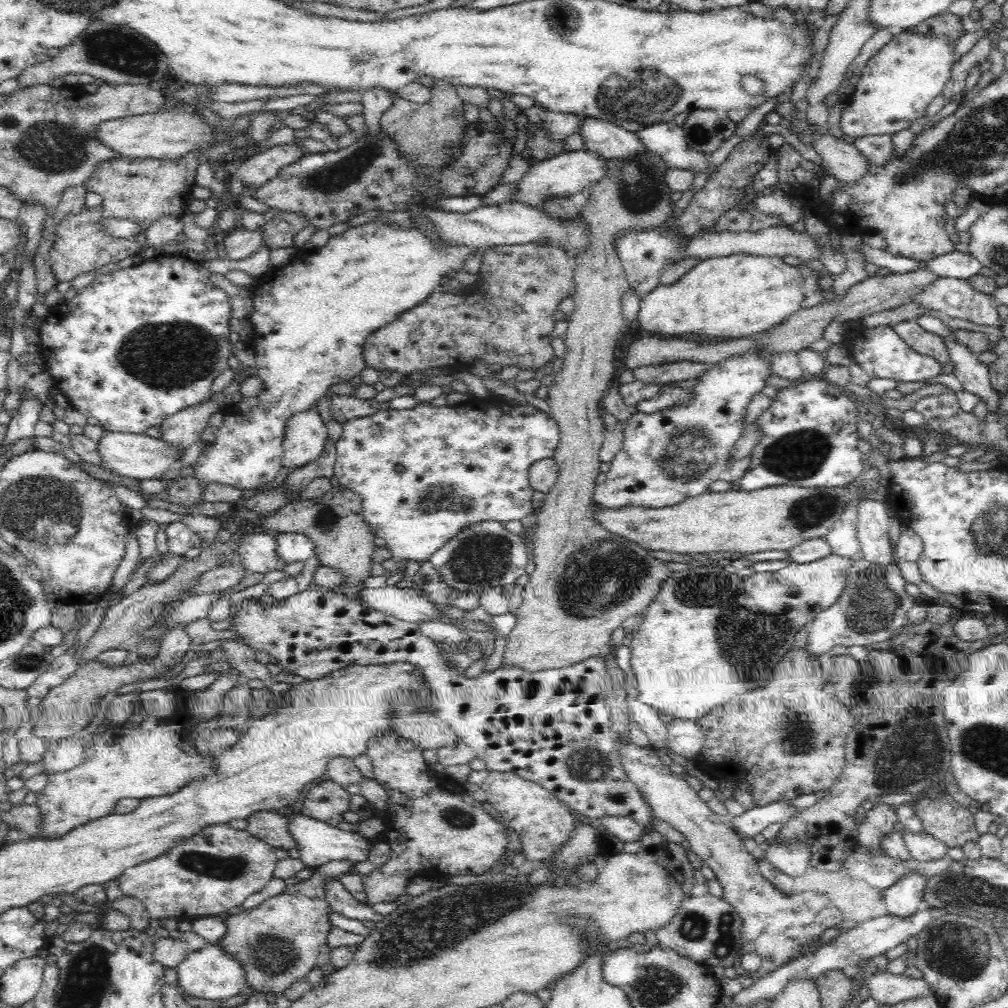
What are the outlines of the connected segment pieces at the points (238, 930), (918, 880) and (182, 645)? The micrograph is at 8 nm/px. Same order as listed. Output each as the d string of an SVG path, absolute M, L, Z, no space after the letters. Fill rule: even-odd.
M332 861L328 864L316 867L313 869L313 875L308 880L303 880L296 885L287 885L286 890L277 896L268 897L264 899L257 907L249 911L242 911L237 915L231 915L226 920L226 932L224 933L224 940L220 940L219 946L222 947L228 954L231 954L243 966L245 972L246 982L248 986L252 986L254 990L259 990L260 993L275 992L280 995L281 991L285 991L289 986L292 986L298 979L302 979L316 966L316 958L320 954L320 948L327 944L328 934L332 925L330 924L330 915L332 914L328 901L325 895L325 884L332 879L345 879L350 869L350 861Z
M908 873L897 880L883 891L887 914L900 919L915 915L925 907L923 894L926 885L926 877L918 873Z
M174 624L170 628L166 628L166 632L162 636L162 640L158 644L160 652L158 652L158 663L160 665L172 665L173 663L181 663L192 644L192 639L187 635L186 627L188 624Z

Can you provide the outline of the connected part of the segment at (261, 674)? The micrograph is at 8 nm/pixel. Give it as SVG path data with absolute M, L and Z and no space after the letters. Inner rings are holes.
M231 637L225 639L221 646L222 651L226 653L229 664L238 669L241 676L247 679L258 679L265 684L274 683L275 676L272 676L266 664L261 664L255 660L255 652L252 647L242 645L234 641Z

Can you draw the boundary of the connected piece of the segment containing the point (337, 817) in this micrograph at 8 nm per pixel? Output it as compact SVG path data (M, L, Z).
M327 778L310 789L304 800L302 815L337 826L344 820L344 812L348 812L350 801L351 794Z

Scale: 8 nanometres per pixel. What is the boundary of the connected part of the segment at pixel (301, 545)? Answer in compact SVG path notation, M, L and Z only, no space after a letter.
M278 533L274 535L274 549L280 561L286 564L291 562L306 562L314 555L314 543L302 533Z

